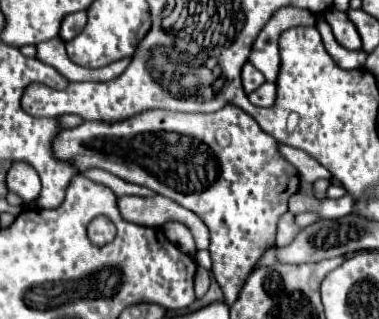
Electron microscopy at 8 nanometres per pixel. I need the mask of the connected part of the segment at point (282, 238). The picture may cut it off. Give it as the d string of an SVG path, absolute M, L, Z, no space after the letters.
M290 212L285 213L280 217L277 225L276 246L288 245L288 241L292 241L298 231L300 229L294 225L294 215Z

